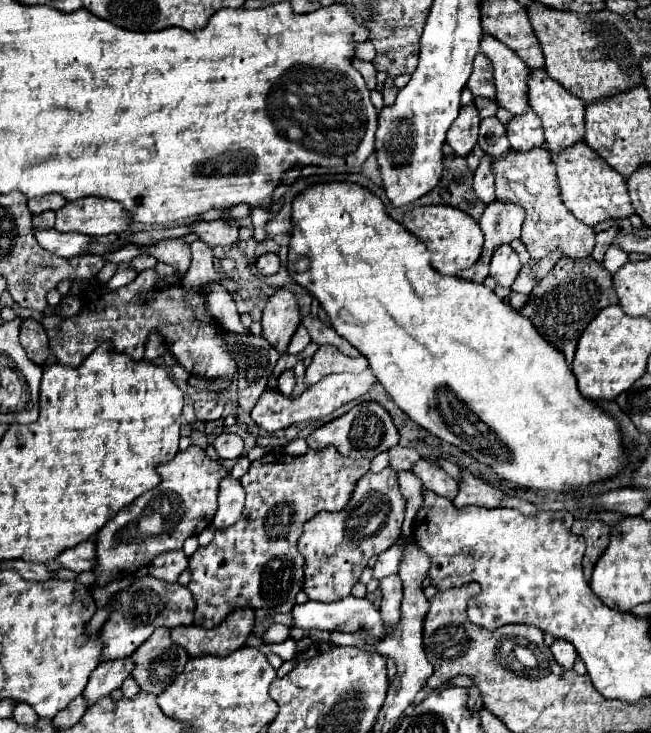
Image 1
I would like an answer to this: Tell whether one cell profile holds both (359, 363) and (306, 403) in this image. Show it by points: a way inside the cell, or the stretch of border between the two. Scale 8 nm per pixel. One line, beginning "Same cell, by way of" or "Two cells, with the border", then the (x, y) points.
Two cells, with the border (308, 386), (315, 385), (317, 382), (320, 382), (323, 378), (326, 378), (327, 376), (336, 373), (361, 373), (368, 369)

